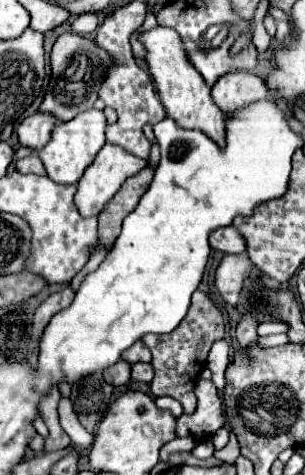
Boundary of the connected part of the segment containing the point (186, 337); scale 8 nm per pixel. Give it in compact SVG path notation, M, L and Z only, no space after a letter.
M195 291L189 313L185 315L183 323L179 323L179 327L175 331L171 331L171 335L143 335L143 343L153 353L151 363L155 369L155 377L151 381L151 393L155 397L171 395L171 397L179 399L183 403L185 413L191 415L191 411L197 409L197 397L193 393L197 375L201 373L201 369L207 363L207 355L209 355L211 345L223 337L225 337L223 313L215 307L215 303L209 299L207 293Z

